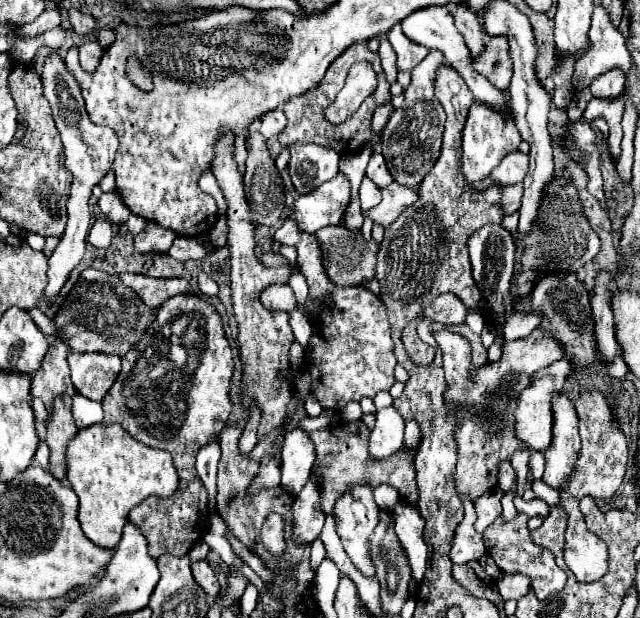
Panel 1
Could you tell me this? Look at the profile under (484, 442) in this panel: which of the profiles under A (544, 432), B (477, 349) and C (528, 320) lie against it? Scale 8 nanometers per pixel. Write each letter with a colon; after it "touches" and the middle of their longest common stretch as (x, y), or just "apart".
A: touches (516, 407)
B: touches (466, 340)
C: touches (522, 337)

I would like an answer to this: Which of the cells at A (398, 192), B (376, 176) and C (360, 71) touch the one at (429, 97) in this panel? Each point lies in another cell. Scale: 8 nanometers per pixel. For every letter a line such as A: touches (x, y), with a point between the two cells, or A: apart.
A: touches (404, 185)
B: touches (386, 165)
C: apart

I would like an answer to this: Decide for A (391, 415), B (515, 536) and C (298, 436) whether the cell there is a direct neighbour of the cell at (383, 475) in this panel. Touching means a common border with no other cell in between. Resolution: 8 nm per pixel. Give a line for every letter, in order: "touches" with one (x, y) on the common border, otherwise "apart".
A: touches (377, 459)
B: apart
C: touches (314, 453)

